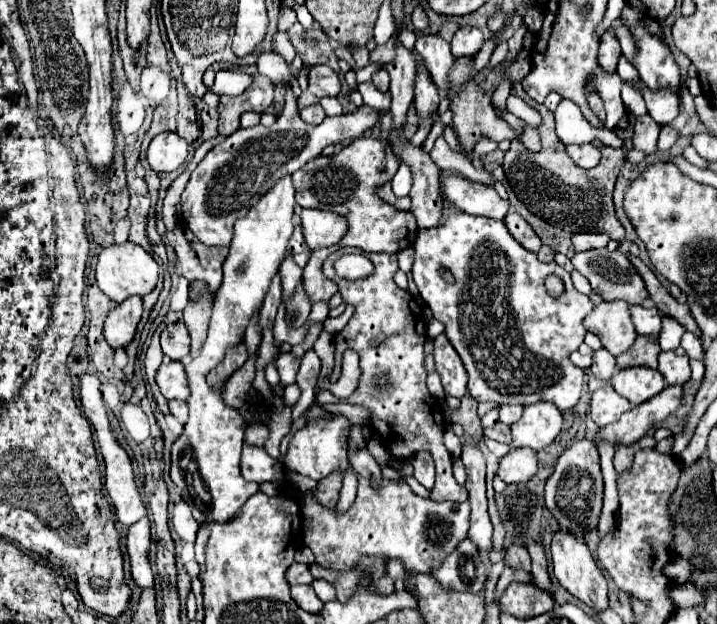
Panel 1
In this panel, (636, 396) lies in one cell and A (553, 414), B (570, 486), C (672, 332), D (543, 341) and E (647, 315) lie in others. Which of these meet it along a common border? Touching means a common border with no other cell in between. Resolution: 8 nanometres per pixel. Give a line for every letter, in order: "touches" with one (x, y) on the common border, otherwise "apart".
A: apart
B: apart
C: apart
D: apart
E: apart

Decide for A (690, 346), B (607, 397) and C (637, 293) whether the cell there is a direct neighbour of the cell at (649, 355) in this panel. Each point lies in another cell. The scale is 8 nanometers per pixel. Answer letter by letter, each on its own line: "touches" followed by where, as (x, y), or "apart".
A: apart
B: apart
C: apart

